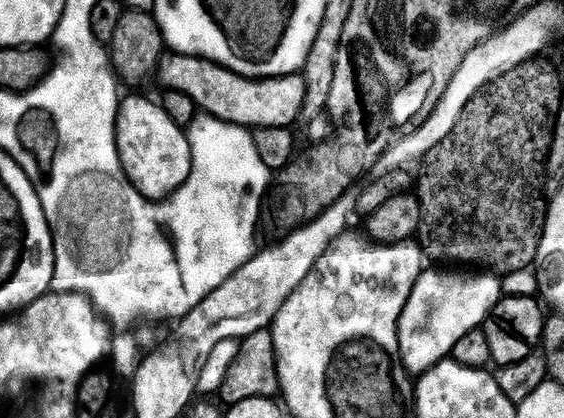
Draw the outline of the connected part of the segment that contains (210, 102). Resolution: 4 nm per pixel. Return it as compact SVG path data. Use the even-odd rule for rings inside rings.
M171 51L159 60L158 73L159 81L165 88L188 97L206 116L228 121L230 125L242 125L252 131L261 128L288 128L294 126L298 117L304 116L307 81L302 72L266 79L243 77L215 61Z

